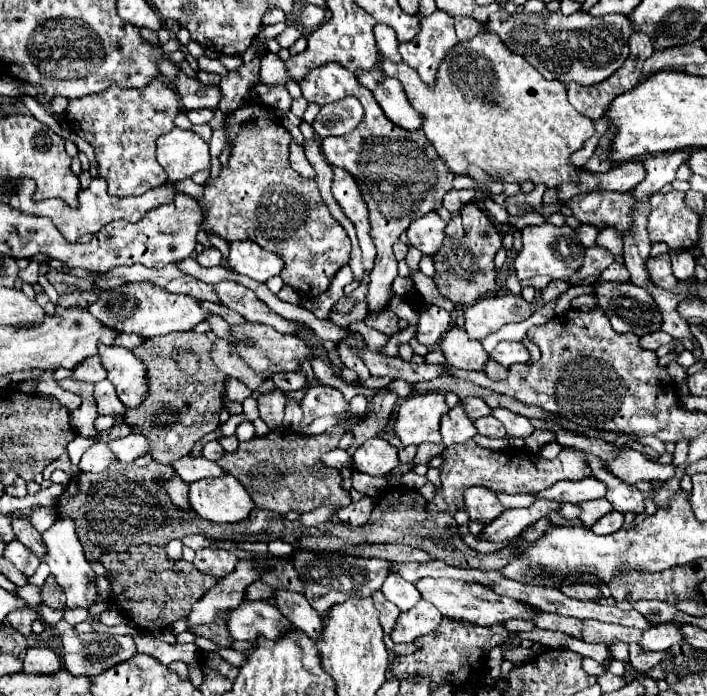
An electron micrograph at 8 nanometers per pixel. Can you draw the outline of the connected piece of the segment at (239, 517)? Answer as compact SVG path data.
M222 475L218 479L204 479L204 481L190 483L190 505L202 519L208 519L212 523L246 521L250 517L250 511L254 509L254 503L248 497L248 491L232 475Z

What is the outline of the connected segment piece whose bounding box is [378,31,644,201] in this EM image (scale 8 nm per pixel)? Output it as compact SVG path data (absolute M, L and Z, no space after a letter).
M480 31L476 37L454 45L448 57L444 57L444 61L440 63L434 89L420 81L416 69L404 63L394 63L388 57L382 57L378 69L382 71L382 75L394 77L402 83L412 107L424 115L424 133L428 141L454 173L466 173L468 165L478 165L498 181L522 183L530 179L536 185L544 183L548 187L558 187L560 201L568 201L574 195L584 195L592 191L632 191L644 179L644 165L638 159L618 163L618 167L612 167L606 173L574 169L568 159L584 145L586 139L592 137L594 123L576 113L576 109L572 109L564 83L544 79L524 57L512 53L500 41L500 37L496 37L496 33Z

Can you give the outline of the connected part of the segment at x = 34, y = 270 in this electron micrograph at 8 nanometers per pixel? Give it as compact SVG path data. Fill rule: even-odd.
M30 263L30 267L28 269L22 269L20 273L18 273L18 277L24 281L24 283L28 283L28 285L36 285L38 281L38 263Z

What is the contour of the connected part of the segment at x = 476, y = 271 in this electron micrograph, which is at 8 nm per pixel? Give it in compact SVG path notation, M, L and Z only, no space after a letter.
M468 203L462 207L462 217L464 217L464 229L466 237L464 239L450 239L446 237L444 245L440 251L434 255L434 265L436 265L436 277L434 283L438 291L448 297L452 303L458 303L462 307L468 307L494 291L496 287L496 269L494 269L494 257L498 249L502 247L502 237L492 223L492 219L476 205Z

